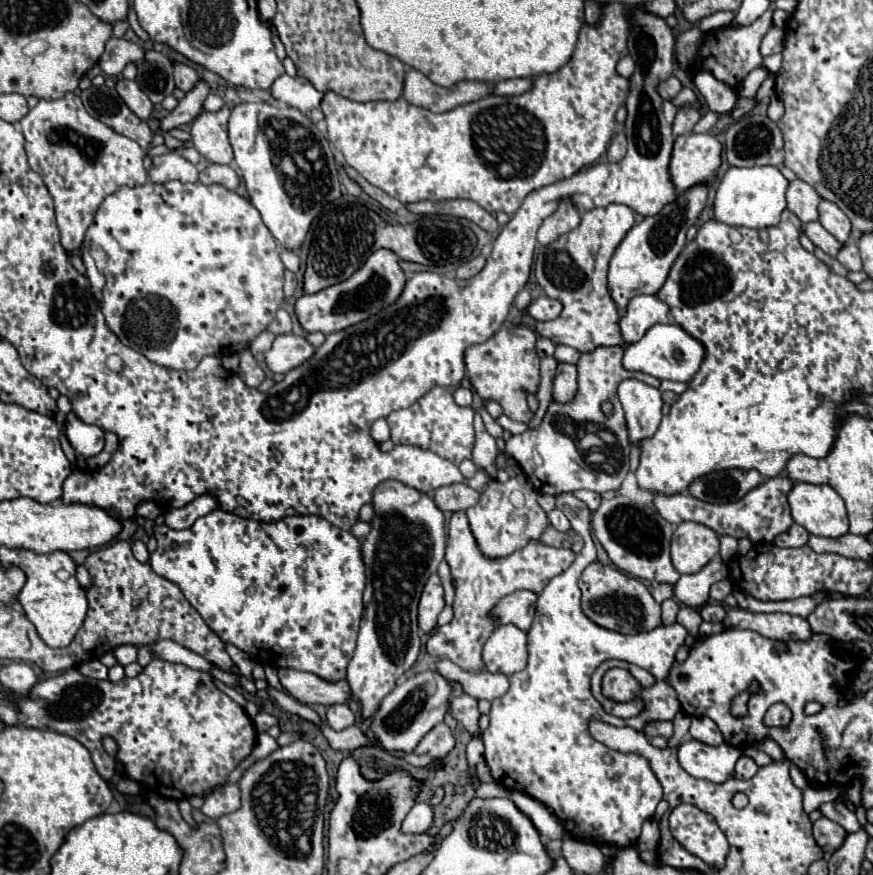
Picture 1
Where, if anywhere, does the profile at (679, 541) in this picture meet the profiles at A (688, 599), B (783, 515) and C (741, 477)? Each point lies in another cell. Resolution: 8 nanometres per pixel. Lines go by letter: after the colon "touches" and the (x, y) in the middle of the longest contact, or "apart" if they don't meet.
A: touches (699, 569)
B: touches (700, 523)
C: apart

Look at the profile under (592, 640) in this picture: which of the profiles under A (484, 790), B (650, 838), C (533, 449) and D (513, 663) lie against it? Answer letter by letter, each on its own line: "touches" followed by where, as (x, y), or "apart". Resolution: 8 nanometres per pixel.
A: touches (502, 786)
B: touches (641, 829)
C: touches (564, 492)
D: touches (527, 656)

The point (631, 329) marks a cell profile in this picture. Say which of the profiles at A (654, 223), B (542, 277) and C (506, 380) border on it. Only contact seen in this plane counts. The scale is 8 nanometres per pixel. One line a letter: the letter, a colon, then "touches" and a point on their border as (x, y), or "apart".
A: touches (636, 295)
B: touches (620, 331)
C: apart

